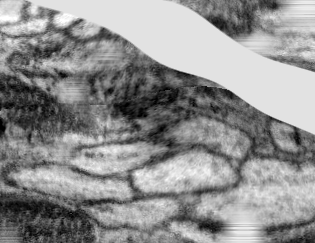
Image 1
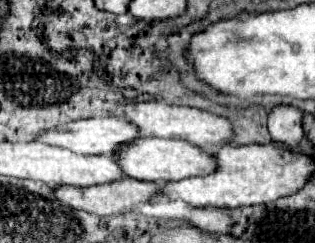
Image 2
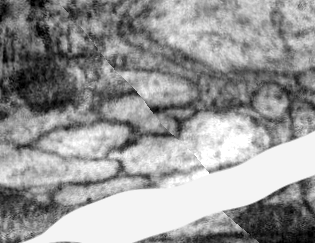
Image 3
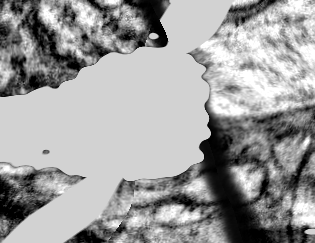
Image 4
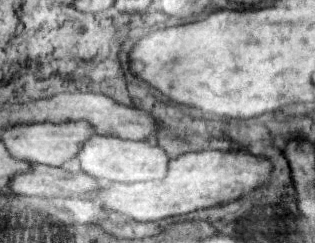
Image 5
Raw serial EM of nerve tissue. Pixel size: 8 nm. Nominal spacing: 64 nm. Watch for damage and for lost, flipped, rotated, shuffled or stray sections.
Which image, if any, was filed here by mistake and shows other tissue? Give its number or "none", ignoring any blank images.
none

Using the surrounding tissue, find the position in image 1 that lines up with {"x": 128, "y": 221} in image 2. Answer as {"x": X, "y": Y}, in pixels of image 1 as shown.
{"x": 133, "y": 233}

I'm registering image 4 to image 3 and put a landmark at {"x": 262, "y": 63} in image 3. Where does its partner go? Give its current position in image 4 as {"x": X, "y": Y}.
{"x": 294, "y": 98}

